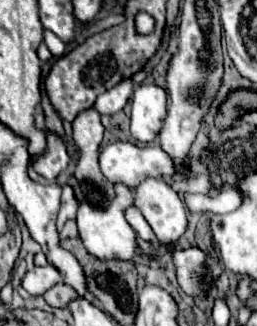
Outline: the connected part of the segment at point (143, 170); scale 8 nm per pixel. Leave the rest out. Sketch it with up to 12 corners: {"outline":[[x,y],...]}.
{"outline":[[158,141],[140,149],[112,143],[100,151],[110,183],[134,189],[146,177],[190,177]]}

